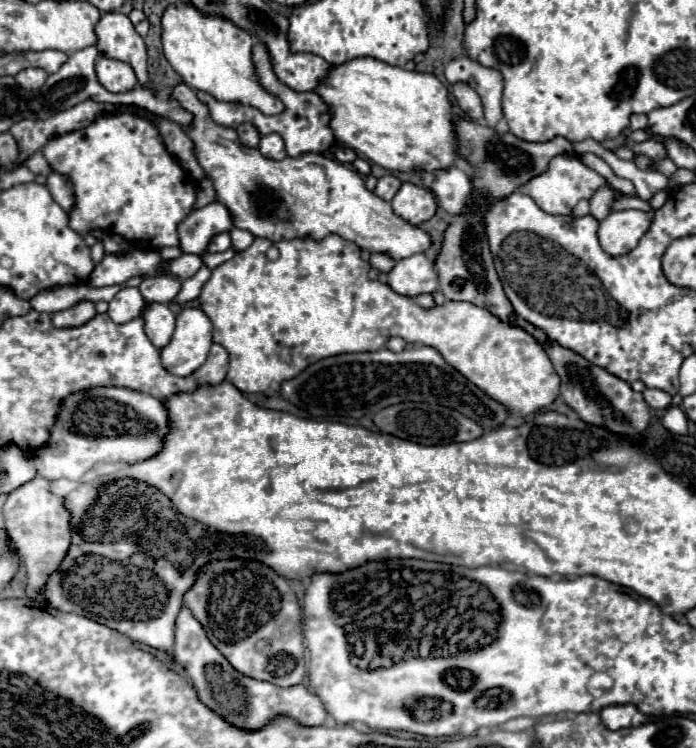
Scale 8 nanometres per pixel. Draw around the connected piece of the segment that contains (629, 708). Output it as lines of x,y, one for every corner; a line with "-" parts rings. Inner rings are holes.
621,704
621,706
607,706
601,710
601,720
609,730
621,730
631,726
631,718
637,712
633,704

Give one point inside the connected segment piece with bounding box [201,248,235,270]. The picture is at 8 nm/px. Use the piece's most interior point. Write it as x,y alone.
211,259

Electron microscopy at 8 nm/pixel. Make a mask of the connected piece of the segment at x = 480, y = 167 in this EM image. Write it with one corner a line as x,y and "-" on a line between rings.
457,120
455,132
457,132
457,144
459,144
461,158
467,164
471,164
471,168
475,170
471,180
477,190
475,192
477,200
505,198
507,194
521,190
521,186
527,180
541,174
553,156
573,154
573,146
565,138
553,138
549,142
525,142
525,140
513,136
511,132
497,134
493,128
487,128
477,122
467,122
467,120

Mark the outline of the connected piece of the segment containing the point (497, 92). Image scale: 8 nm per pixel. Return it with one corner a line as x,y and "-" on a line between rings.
469,56
455,58
445,68
445,78
455,82
467,82
483,100
485,108
485,124
495,126
497,120
503,116
501,110
501,96
503,96
503,78
501,72
495,68
481,66
473,62

